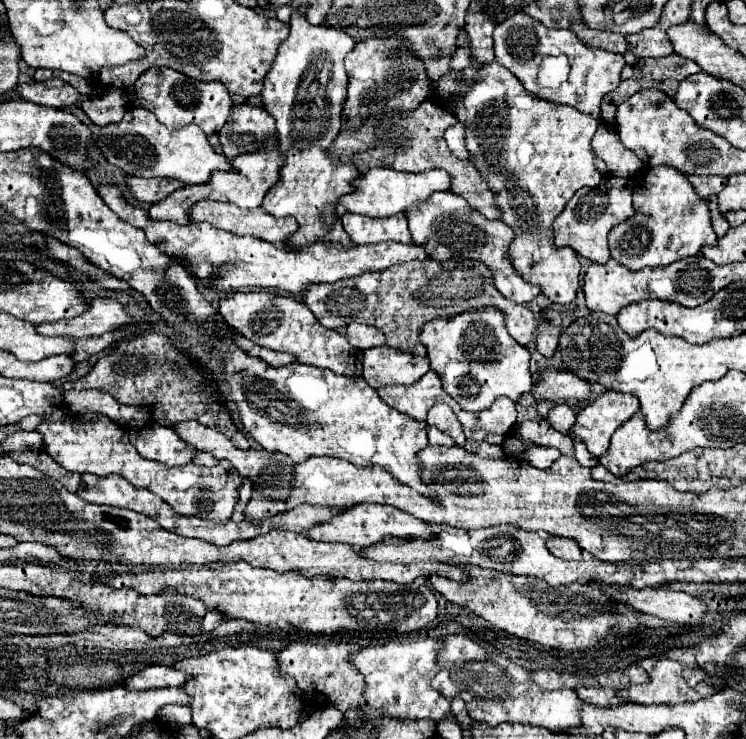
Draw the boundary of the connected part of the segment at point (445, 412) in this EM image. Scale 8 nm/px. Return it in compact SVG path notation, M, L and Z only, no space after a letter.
M435 407L435 409L431 409L429 415L427 415L427 425L433 425L433 427L441 429L443 433L451 435L457 445L465 443L465 433L461 429L461 423L457 421L455 413L451 409L447 409L447 407Z

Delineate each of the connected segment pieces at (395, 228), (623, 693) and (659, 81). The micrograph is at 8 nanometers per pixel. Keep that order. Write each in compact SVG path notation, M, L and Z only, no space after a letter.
M357 213L343 215L343 229L355 245L371 245L383 241L411 243L411 233L407 229L405 215L393 215L389 219L371 219Z
M661 659L655 663L651 671L647 671L647 675L649 675L647 683L619 689L617 697L641 705L653 705L653 703L673 705L673 703L695 701L695 697L699 697L699 693L695 695L697 689L689 687L681 677L681 663Z
M677 53L669 55L669 57L661 57L661 59L639 59L633 65L635 73L631 79L621 81L619 87L609 93L609 97L605 97L605 101L601 103L601 111L603 111L603 123L607 125L615 125L615 113L617 113L617 105L625 99L629 99L631 95L639 93L641 89L661 89L663 93L667 93L669 97L675 95L679 81L693 75L693 73L701 73L701 67L691 61L685 59Z

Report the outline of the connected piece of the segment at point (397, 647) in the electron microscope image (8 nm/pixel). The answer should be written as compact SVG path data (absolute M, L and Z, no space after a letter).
M419 639L411 643L387 643L387 645L369 645L363 647L359 653L349 655L349 663L355 665L363 677L365 677L365 691L363 697L369 705L375 709L381 709L385 715L395 719L433 719L439 721L449 713L451 701L445 699L441 693L437 693L429 681L437 675L437 653L441 649L441 643L437 639Z

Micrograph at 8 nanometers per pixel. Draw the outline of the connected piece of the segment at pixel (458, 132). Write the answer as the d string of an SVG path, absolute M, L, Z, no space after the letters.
M461 123L453 125L451 129L445 131L445 141L449 145L449 149L455 153L455 157L461 157L461 159L469 159L469 153L465 149L465 127Z

